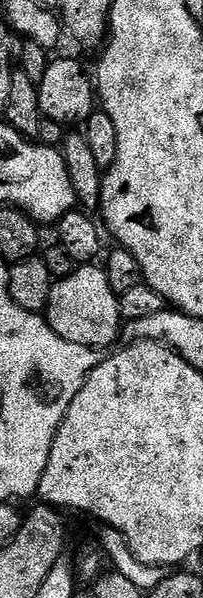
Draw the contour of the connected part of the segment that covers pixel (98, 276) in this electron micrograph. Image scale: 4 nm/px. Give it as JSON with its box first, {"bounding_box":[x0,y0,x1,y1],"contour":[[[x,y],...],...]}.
{"bounding_box":[46,263,122,351],"contour":[[[92,263],[82,265],[53,284],[46,320],[55,333],[62,335],[62,339],[104,351],[107,345],[115,346],[116,337],[118,341],[122,333],[120,298],[110,287],[110,279],[106,279],[103,268]]]}

